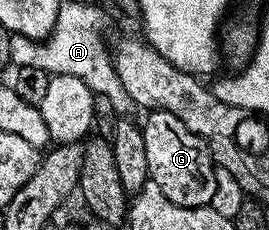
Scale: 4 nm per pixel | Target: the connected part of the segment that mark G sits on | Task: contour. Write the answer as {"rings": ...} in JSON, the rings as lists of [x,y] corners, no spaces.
{"rings":[[[156,110],[150,111],[143,120],[141,133],[147,146],[147,166],[149,179],[171,198],[173,204],[188,208],[203,208],[211,202],[211,194],[215,194],[215,170],[213,156],[208,146],[201,141],[175,114],[167,114]]]}

